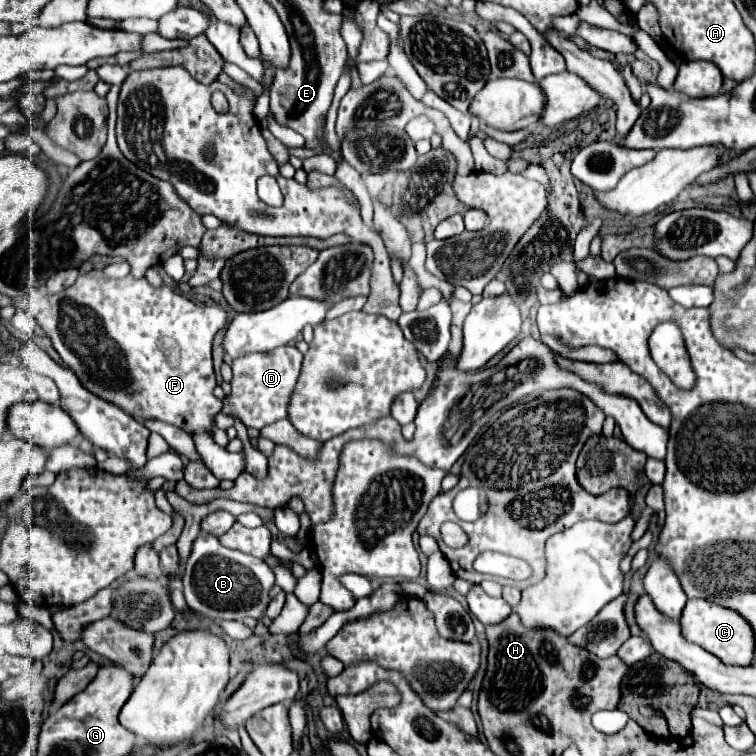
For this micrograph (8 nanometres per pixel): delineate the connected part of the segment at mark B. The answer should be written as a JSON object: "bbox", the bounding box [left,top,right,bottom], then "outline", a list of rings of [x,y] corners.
{"bbox":[181,532,275,620],"outline":[[[201,532],[193,542],[193,550],[185,562],[181,580],[185,586],[187,606],[193,612],[211,620],[243,620],[245,616],[261,620],[269,604],[269,590],[275,576],[267,562],[251,554],[225,548],[217,536]]]}

